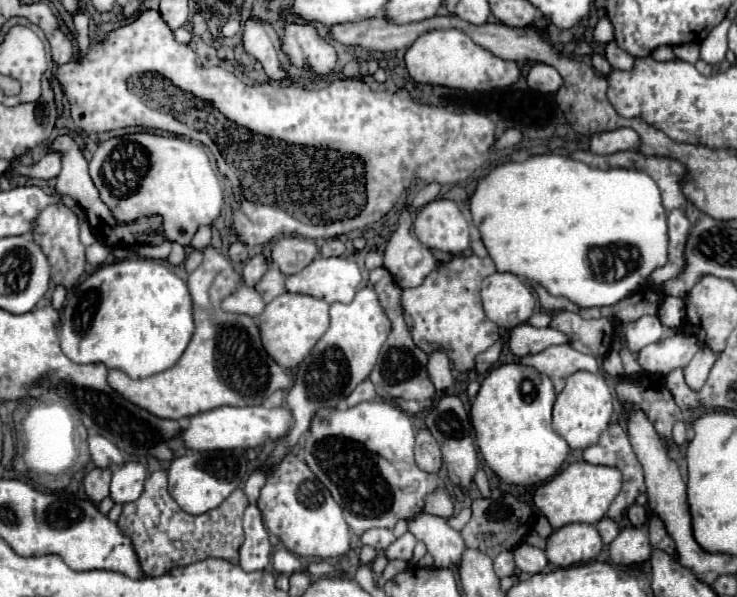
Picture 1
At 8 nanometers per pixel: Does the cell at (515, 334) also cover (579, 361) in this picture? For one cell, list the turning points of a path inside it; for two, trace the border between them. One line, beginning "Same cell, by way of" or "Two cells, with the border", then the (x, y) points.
Two cells, with the border (520, 358), (531, 354), (538, 354), (539, 352), (542, 352), (543, 350), (549, 348), (549, 346), (568, 343)

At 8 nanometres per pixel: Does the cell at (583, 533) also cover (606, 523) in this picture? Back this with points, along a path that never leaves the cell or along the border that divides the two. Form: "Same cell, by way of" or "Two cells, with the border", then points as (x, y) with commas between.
Two cells, with the border (595, 525), (606, 547)

